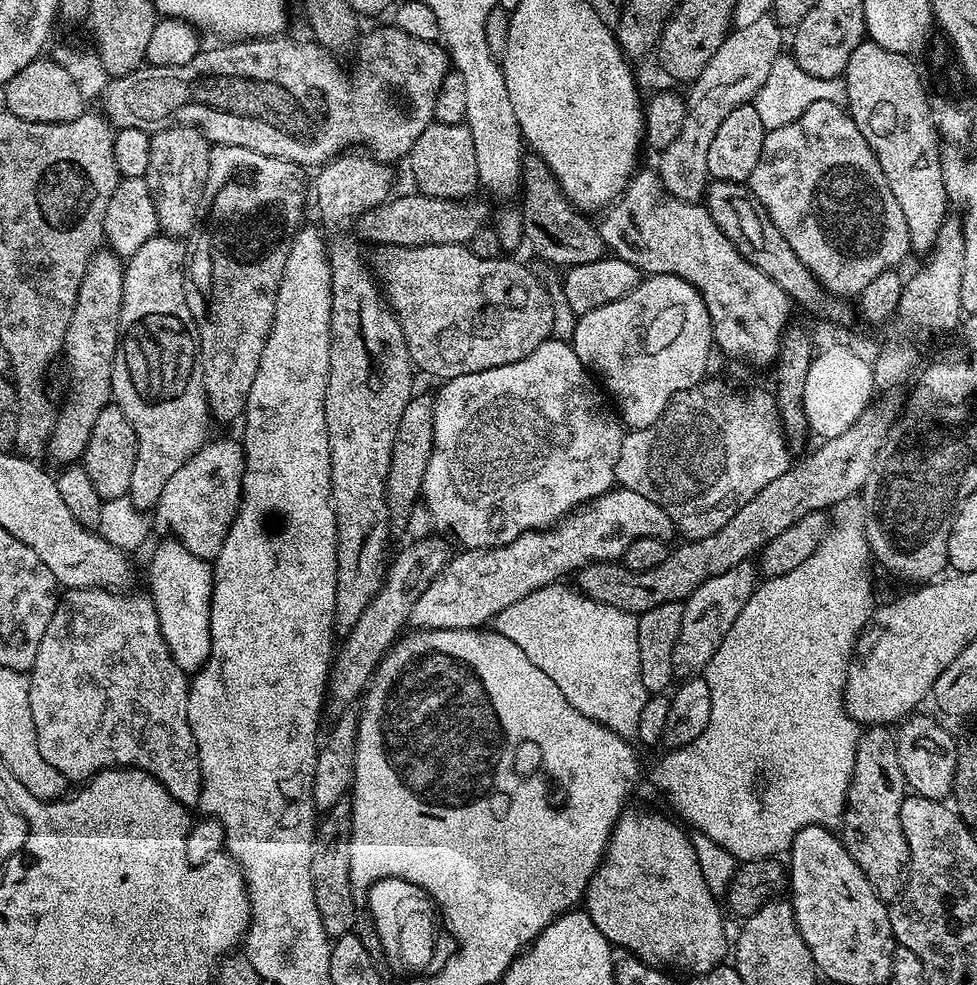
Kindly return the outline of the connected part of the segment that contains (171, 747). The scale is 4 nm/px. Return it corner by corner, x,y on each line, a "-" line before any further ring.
69,588
59,597
54,618
50,618
50,626
46,626
46,634
42,634
42,646
38,646
38,658
34,658
34,666
30,670
30,714
34,718
34,730
38,750
42,750
42,758
54,766
70,782
91,780
104,768
141,768
146,774
158,778
178,802
185,806
196,806
200,802
200,787
203,778
200,776
200,759
194,742
194,734
188,721
188,685
189,677
174,662
168,649
166,638
158,626
158,614
154,610
151,595
127,596
124,590
106,588

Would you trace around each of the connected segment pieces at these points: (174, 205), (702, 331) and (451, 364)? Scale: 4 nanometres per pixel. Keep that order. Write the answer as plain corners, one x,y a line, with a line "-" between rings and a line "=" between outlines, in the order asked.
177,124
161,132
151,133
148,189
158,214
159,231
165,236
191,237
202,204
204,184
208,181
210,141
191,124
=
665,272
641,279
640,285
630,290
626,298
606,302
606,306
598,306
598,310
590,310
585,316
579,317
570,343
584,367
609,393
612,391
616,395
618,415
629,429
648,428
658,422
679,392
693,388
705,379
708,355
714,352
712,323
706,302
702,302
698,290
690,282
=
467,243
463,244
442,244
442,245
406,245
381,244
375,249
373,256
371,253
371,267
374,275
380,282
380,287
387,299
388,307
398,318
402,326
402,334
406,338
406,346
410,350
410,358
417,369
420,368
428,376
437,376
437,381
453,380
462,374
474,374
478,370
494,370
494,366
506,366
510,362
518,362
526,358
526,354
534,354
542,342
546,342
552,336
554,326
554,314
556,304
550,293
544,289
544,284
527,268
524,264
519,264
516,260
495,260
492,256
479,256
476,252
471,252
471,247

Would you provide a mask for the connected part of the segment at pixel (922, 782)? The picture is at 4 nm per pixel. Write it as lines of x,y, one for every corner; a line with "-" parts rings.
909,715
899,721
898,727
895,729
898,766
902,766
905,785
915,795
944,802
954,792
958,740
957,737
952,737
934,717
919,716

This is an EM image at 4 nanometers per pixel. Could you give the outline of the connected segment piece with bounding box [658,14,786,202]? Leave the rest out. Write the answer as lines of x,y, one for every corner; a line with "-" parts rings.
771,16
757,18
751,26
733,27
728,36
718,46
714,58
706,62
706,70
691,81
689,92
686,92
686,122
682,122
682,130
670,146
660,153
658,175
660,187
671,199
699,201
707,193
710,183
706,154
710,150
710,142
714,142
714,134
718,134
718,126
722,126
722,118
730,114
738,106
749,103
766,82
770,75
770,66
782,55
782,47
786,44
786,36
780,23

